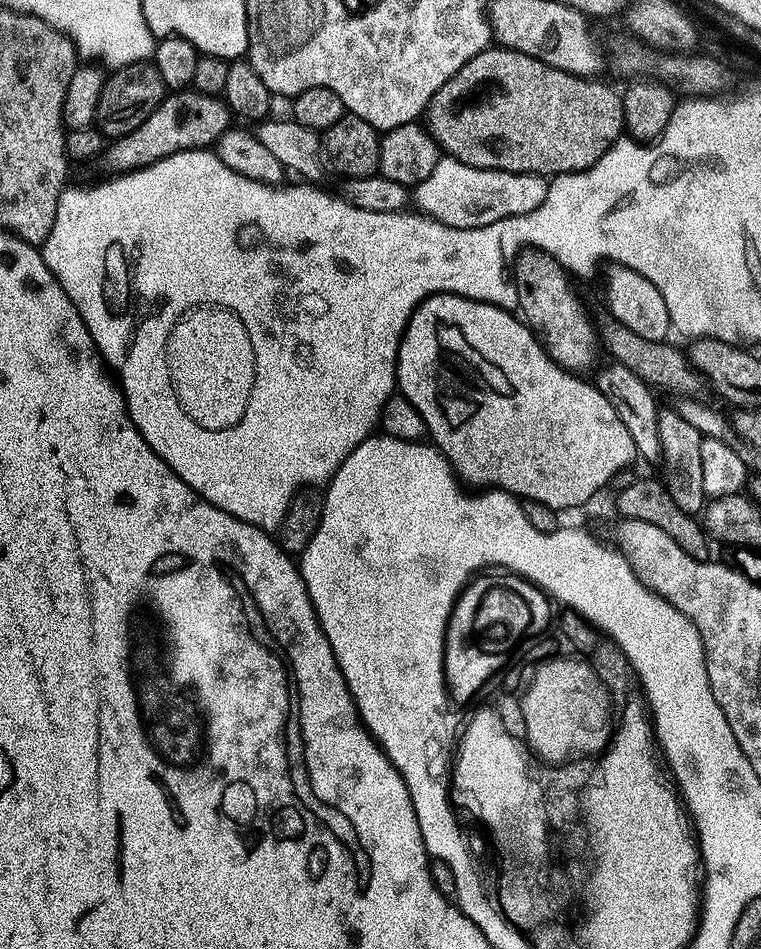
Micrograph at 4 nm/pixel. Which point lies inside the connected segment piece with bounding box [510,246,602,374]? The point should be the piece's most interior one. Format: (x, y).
(549, 306)

